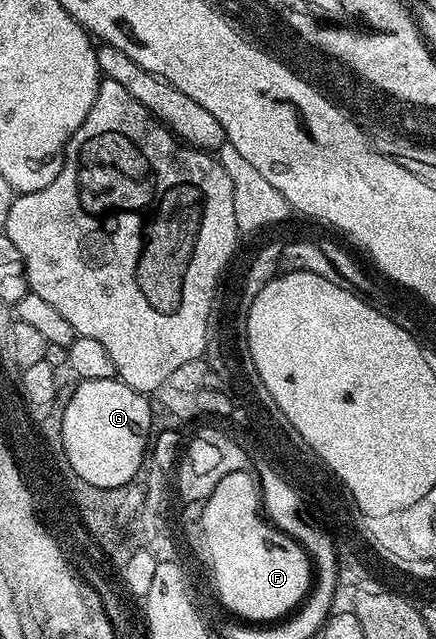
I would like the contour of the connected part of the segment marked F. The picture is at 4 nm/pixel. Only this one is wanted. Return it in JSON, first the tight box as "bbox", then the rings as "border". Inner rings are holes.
{"bbox":[203,471,312,621],"border":[[[250,471],[228,473],[228,477],[224,477],[216,489],[212,489],[203,505],[206,554],[214,570],[214,587],[223,605],[243,615],[238,617],[246,621],[278,621],[289,616],[305,600],[312,587],[312,563],[302,544],[278,530],[269,518],[264,517],[262,510],[260,484]]]}

